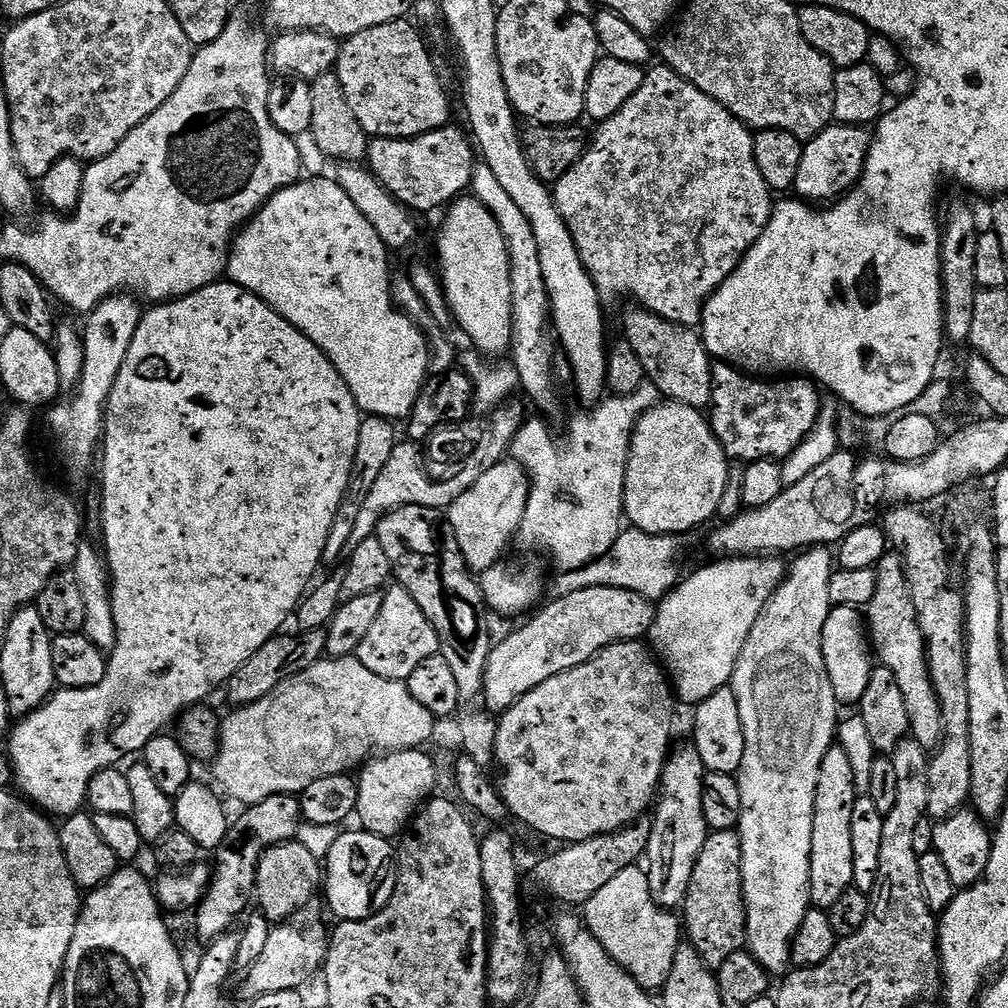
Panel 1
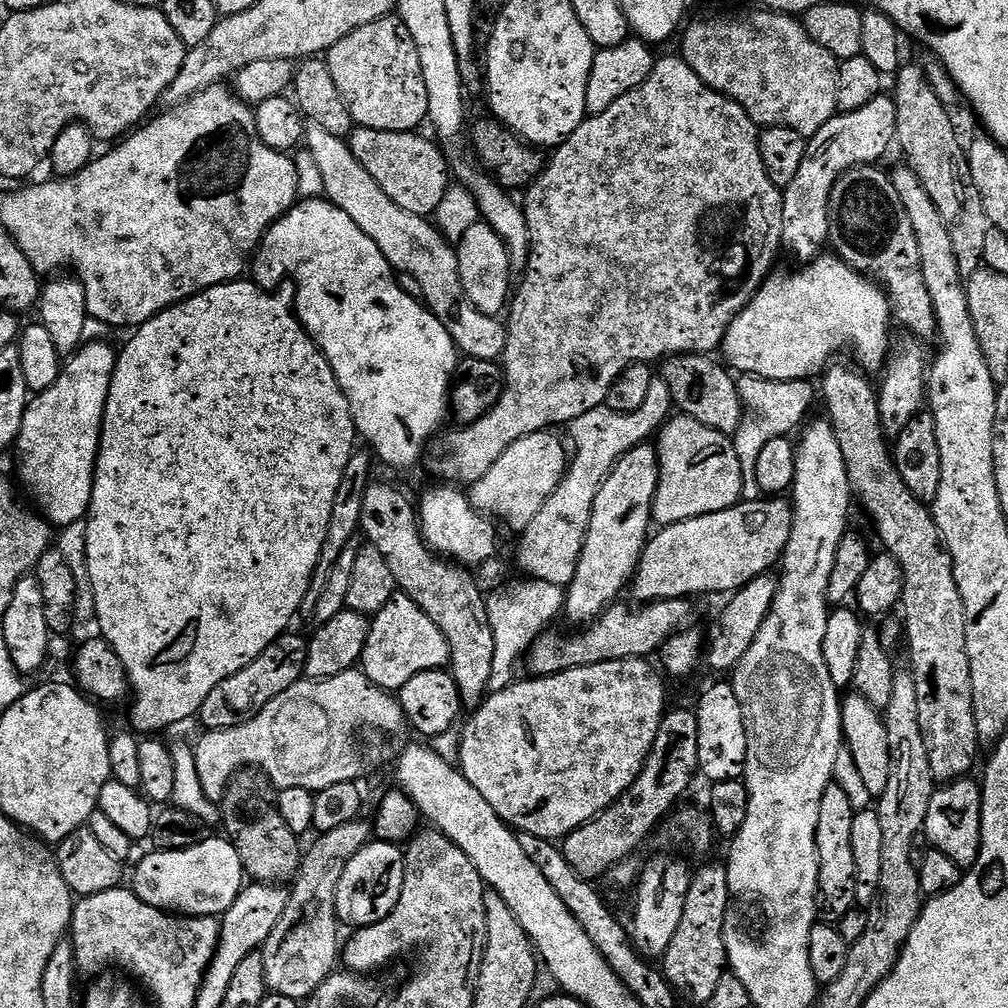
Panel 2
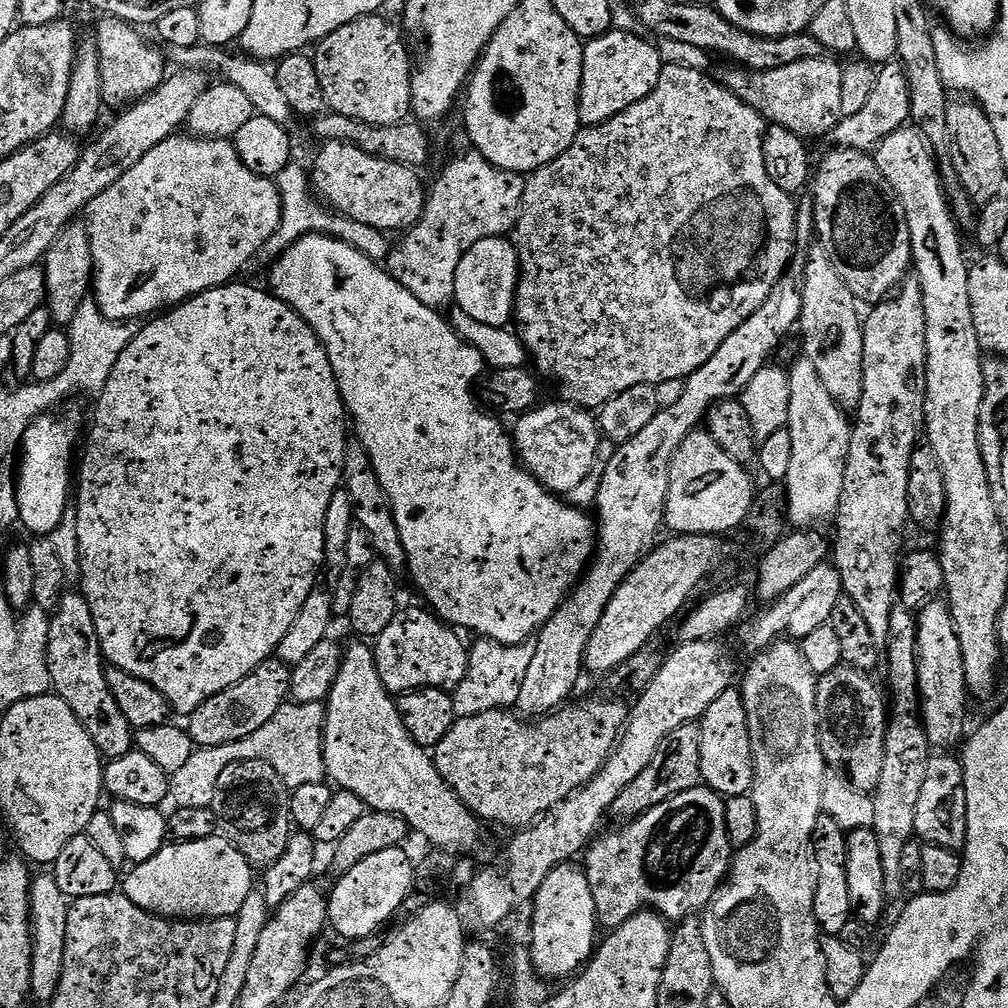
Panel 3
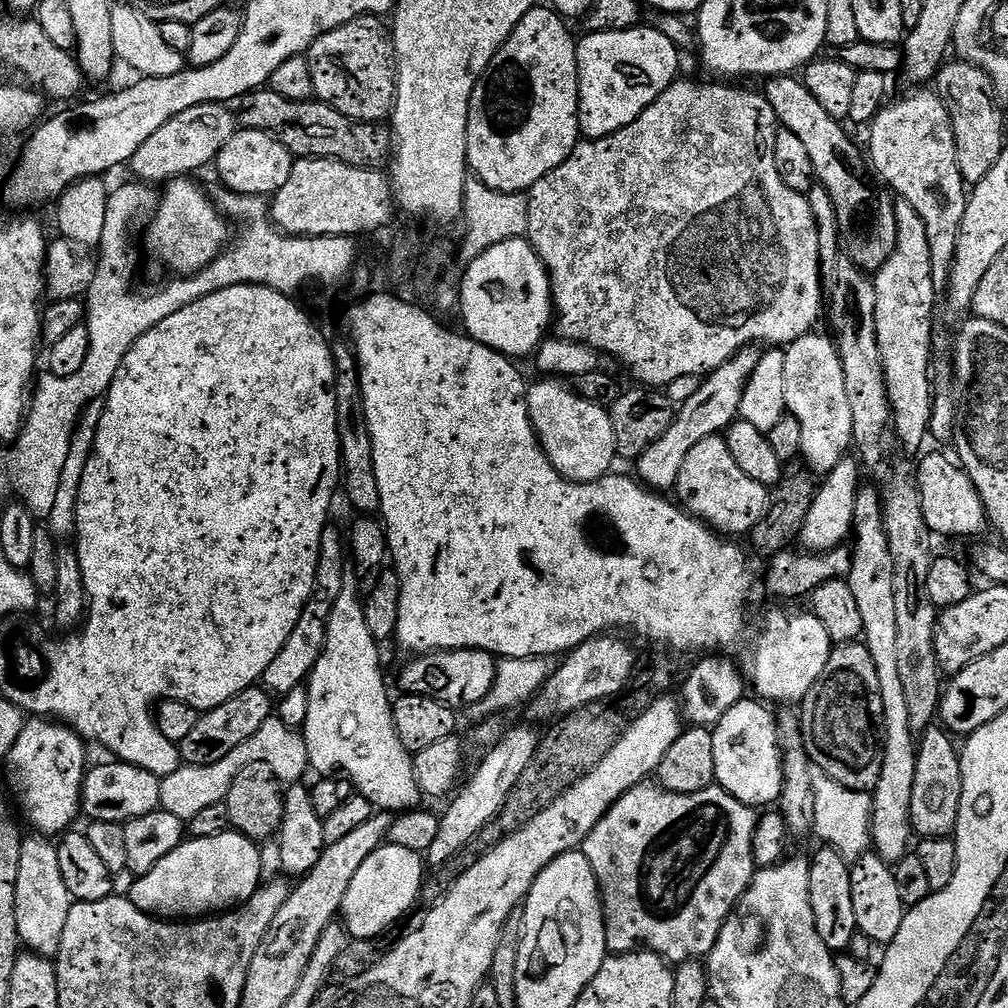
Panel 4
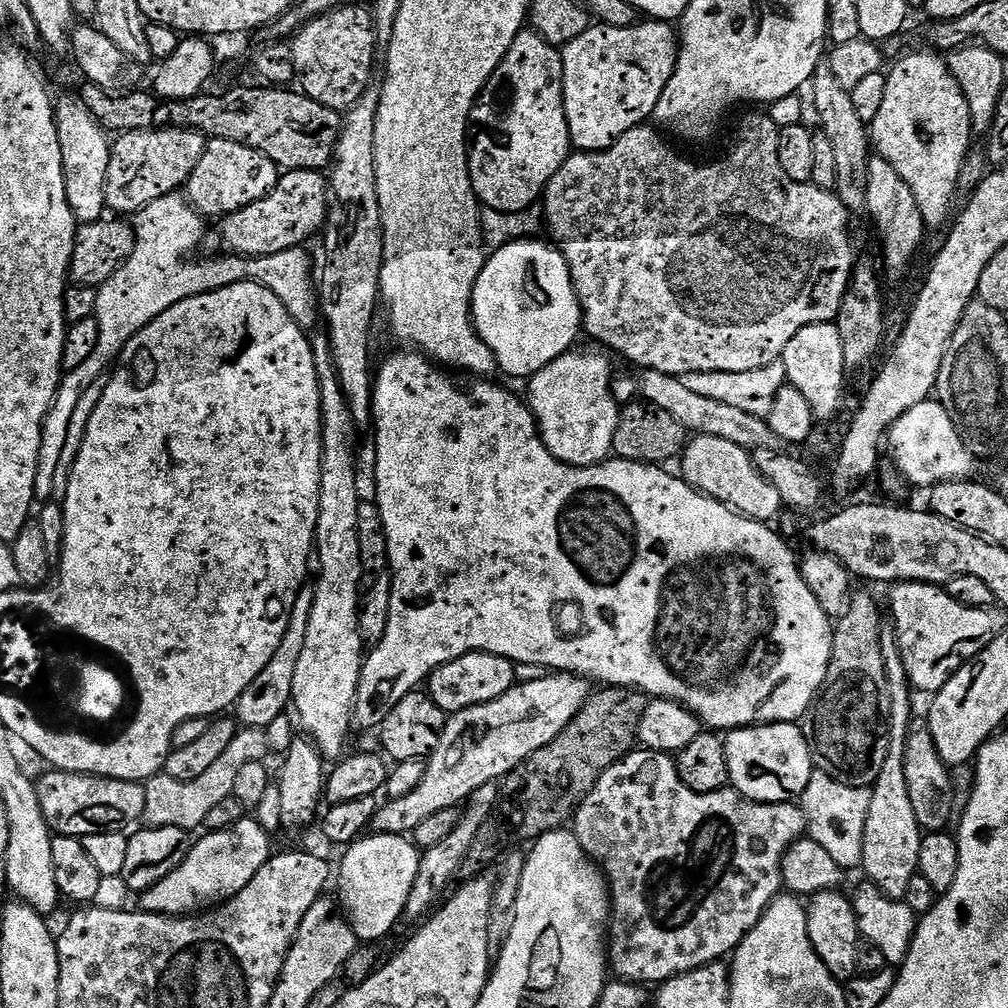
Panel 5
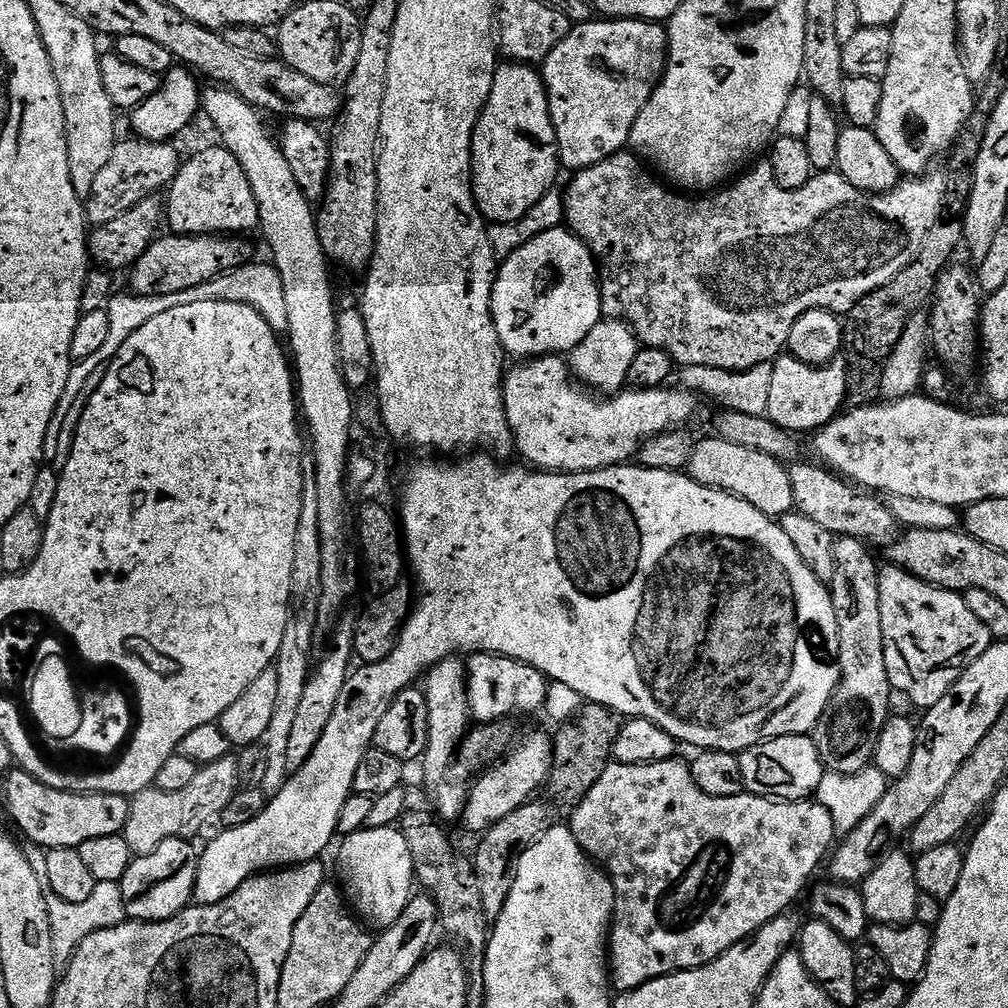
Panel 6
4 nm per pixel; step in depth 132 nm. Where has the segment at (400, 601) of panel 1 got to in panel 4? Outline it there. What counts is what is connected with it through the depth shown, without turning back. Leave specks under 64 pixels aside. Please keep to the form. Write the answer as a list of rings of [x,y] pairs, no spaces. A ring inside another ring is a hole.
[[[454,648],[416,654],[400,672],[401,693],[425,696],[442,702],[453,710],[467,710],[482,702],[494,684],[497,657],[477,648]]]

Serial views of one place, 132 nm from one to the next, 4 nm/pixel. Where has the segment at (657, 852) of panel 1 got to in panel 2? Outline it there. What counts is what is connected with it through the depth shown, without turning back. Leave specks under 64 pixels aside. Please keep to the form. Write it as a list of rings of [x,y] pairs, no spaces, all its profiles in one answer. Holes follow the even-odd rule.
[[[660,856],[657,860],[642,868],[642,875],[635,885],[636,891],[636,932],[634,928],[634,943],[641,956],[645,958],[660,958],[668,951],[670,942],[674,942],[674,934],[678,930],[678,922],[682,922],[682,906],[686,906],[686,894],[690,890],[693,873],[680,860],[671,860],[668,856]]]

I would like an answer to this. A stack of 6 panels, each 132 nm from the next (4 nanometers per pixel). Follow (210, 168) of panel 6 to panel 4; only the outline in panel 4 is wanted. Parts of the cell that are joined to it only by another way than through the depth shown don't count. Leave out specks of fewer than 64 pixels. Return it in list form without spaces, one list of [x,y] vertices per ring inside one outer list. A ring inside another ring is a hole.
[[[240,128],[216,156],[214,169],[216,168],[217,174],[220,175],[219,183],[230,191],[243,196],[268,198],[278,190],[282,190],[282,186],[286,186],[293,163],[294,157],[291,150],[282,146],[278,138],[262,130]]]

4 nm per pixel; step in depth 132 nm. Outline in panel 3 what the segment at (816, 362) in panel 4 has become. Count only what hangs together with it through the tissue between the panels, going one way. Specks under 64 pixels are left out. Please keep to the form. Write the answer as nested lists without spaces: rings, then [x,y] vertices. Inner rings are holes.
[[[800,358],[788,372],[790,378],[790,414],[787,429],[790,442],[794,442],[794,454],[790,458],[790,474],[786,481],[786,513],[791,527],[796,530],[812,530],[816,524],[824,524],[835,517],[840,499],[842,498],[842,478],[846,474],[846,458],[850,454],[850,438],[852,424],[845,409],[836,403],[835,398],[822,384],[814,362],[807,358]]]

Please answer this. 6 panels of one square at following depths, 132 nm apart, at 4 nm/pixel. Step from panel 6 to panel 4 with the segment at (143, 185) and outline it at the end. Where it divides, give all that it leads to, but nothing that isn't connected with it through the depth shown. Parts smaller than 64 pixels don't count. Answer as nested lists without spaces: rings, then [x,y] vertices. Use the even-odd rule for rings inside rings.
[[[203,104],[194,106],[178,118],[170,118],[162,130],[154,130],[150,134],[147,142],[142,142],[142,147],[138,154],[130,162],[130,169],[137,181],[147,182],[149,185],[156,186],[161,182],[187,177],[189,174],[196,174],[199,168],[211,165],[216,156],[221,152],[222,147],[230,140],[238,130],[238,122],[225,105],[222,104]]]

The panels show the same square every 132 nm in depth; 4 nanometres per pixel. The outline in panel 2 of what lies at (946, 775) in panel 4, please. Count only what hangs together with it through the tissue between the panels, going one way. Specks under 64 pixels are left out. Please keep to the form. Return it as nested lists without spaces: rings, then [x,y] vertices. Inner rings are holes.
[[[972,778],[953,780],[947,786],[935,789],[930,798],[930,810],[926,810],[923,830],[929,845],[935,851],[946,854],[962,870],[967,870],[978,862],[982,842],[982,788]]]

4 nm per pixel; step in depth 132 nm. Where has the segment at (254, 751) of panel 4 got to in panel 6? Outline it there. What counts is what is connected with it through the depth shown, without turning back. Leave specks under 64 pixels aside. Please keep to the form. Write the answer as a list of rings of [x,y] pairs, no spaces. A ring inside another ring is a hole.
[[[230,754],[218,762],[203,765],[197,771],[194,782],[190,782],[190,786],[185,786],[182,790],[163,792],[161,788],[153,786],[131,797],[128,821],[122,835],[126,838],[133,857],[145,856],[158,850],[158,846],[162,846],[162,842],[170,838],[195,837],[195,832],[202,831],[204,824],[211,820],[215,821],[226,802],[234,798],[242,784],[240,779],[242,773],[237,757]]]

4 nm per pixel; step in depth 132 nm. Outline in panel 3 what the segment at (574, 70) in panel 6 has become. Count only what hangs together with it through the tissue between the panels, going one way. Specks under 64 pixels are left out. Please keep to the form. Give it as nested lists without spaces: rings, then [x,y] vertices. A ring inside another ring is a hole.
[[[613,30],[606,33],[604,36],[599,36],[593,40],[587,41],[584,44],[584,61],[582,62],[582,86],[580,87],[580,122],[581,125],[591,126],[594,124],[601,124],[606,122],[610,118],[614,118],[618,114],[625,112],[630,106],[634,106],[634,102],[642,102],[642,98],[646,98],[651,92],[655,90],[660,81],[660,75],[664,69],[666,63],[665,57],[660,57],[660,52],[651,44],[648,40],[643,40],[640,36],[635,36],[632,32],[619,32],[619,30]]]

